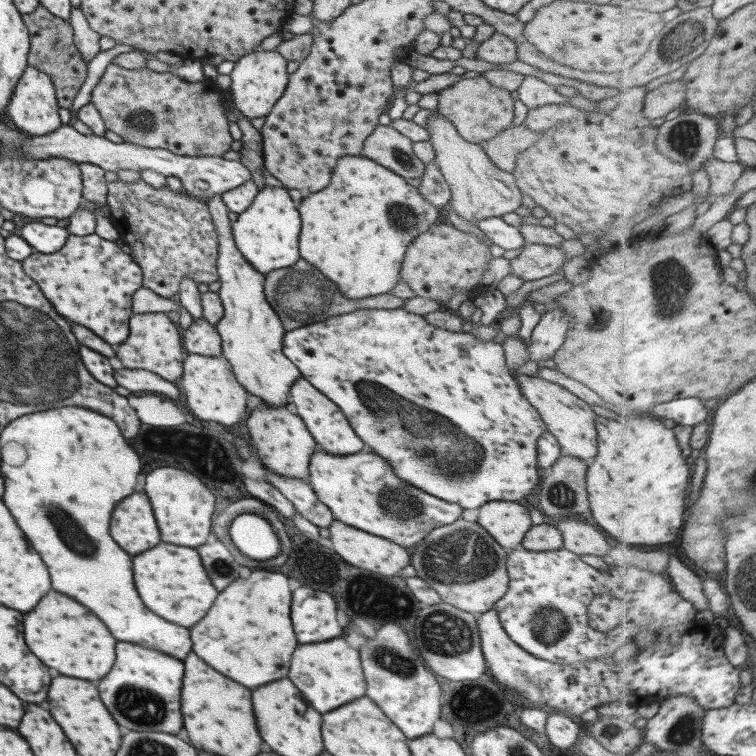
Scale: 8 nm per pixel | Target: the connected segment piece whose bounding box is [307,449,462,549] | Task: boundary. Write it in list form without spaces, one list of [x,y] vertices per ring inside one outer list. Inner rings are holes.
[[[319,449],[313,451],[309,457],[307,483],[319,502],[332,512],[335,520],[390,540],[405,549],[423,540],[430,530],[461,519],[462,508],[458,504],[431,496],[421,491],[420,488],[401,480],[393,472],[391,465],[383,460],[383,457],[377,456],[368,449],[343,456],[335,456]]]

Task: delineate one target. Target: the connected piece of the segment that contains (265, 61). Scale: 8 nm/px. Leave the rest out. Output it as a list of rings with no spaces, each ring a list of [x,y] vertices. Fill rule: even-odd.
[[[274,49],[251,51],[234,62],[227,92],[241,116],[247,120],[267,116],[275,101],[283,94],[288,83],[286,60]]]

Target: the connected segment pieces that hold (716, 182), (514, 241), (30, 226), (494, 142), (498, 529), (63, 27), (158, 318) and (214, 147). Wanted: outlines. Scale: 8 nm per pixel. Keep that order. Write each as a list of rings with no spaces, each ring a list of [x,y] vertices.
[[[711,158],[704,163],[703,168],[711,177],[711,196],[729,194],[735,187],[737,178],[748,168],[741,161],[723,162],[723,160]]]
[[[487,217],[478,220],[475,224],[491,243],[504,250],[515,250],[525,245],[518,227],[506,224],[501,217]]]
[[[41,221],[25,223],[19,230],[19,236],[43,255],[57,252],[64,245],[67,235],[68,230],[65,227],[46,225]]]
[[[521,123],[507,127],[479,146],[495,166],[511,173],[515,168],[516,156],[535,144],[541,135],[541,132],[532,131]]]
[[[489,501],[478,506],[476,523],[503,548],[513,548],[532,527],[528,507],[521,502]]]
[[[37,5],[29,14],[21,14],[28,32],[27,65],[43,71],[52,82],[56,103],[61,108],[70,109],[71,102],[85,80],[86,62],[72,39],[72,28],[67,21],[53,16],[46,8]]]
[[[145,312],[133,314],[128,321],[127,338],[117,344],[115,354],[121,360],[123,368],[149,370],[167,382],[178,380],[182,375],[182,362],[187,353],[183,350],[181,331],[173,324],[166,313]]]
[[[109,63],[93,86],[90,103],[97,109],[104,127],[123,141],[145,148],[162,148],[181,156],[221,157],[231,146],[229,124],[225,119],[221,89],[210,79],[187,82],[179,79],[174,71],[155,72],[151,69],[127,70],[115,63]]]

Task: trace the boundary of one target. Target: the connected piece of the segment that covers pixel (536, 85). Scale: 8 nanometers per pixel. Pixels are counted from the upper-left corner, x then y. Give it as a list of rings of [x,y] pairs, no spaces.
[[[524,76],[516,88],[516,92],[516,99],[520,100],[528,109],[565,101],[565,97],[559,95],[553,85],[543,82],[535,76]]]

